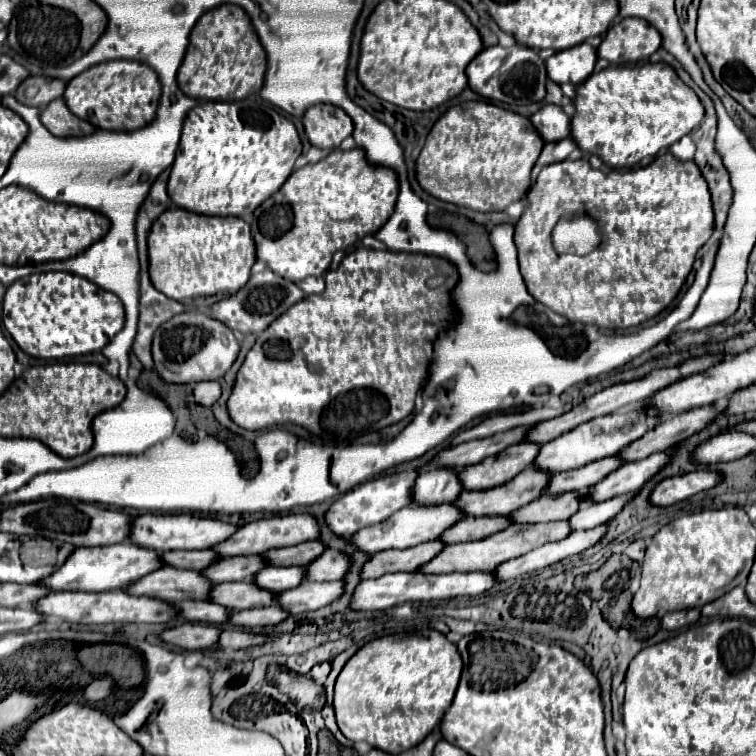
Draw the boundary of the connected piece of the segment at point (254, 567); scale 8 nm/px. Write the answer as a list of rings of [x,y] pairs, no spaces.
[[[233,556],[223,558],[219,564],[211,564],[211,568],[205,568],[203,574],[215,584],[221,582],[235,582],[235,580],[251,580],[255,578],[265,566],[269,566],[265,556]]]

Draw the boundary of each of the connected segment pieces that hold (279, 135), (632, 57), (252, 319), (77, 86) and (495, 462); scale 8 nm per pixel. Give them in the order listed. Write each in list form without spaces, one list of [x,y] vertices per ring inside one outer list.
[[[259,94],[237,102],[201,102],[185,118],[167,190],[177,206],[191,212],[243,216],[287,182],[301,152],[301,138],[293,122]]]
[[[623,18],[607,30],[597,52],[599,58],[609,60],[611,64],[635,64],[657,52],[661,48],[661,40],[661,34],[647,22]]]
[[[267,268],[261,274],[253,274],[251,280],[247,282],[247,286],[243,290],[239,290],[235,296],[229,296],[229,298],[213,304],[211,312],[217,320],[223,320],[223,324],[233,328],[233,332],[253,334],[253,332],[263,332],[263,328],[267,328],[273,320],[277,320],[293,304],[303,300],[303,296],[305,296],[303,290],[293,280],[281,278],[279,274],[275,274]]]
[[[111,60],[97,64],[67,84],[63,100],[75,116],[105,130],[139,130],[157,116],[161,82],[153,68],[135,60]]]
[[[519,442],[519,444],[513,444],[511,448],[505,448],[497,456],[491,456],[475,466],[467,466],[463,470],[463,488],[487,490],[487,488],[505,484],[525,468],[533,466],[539,450],[541,450],[541,444]]]

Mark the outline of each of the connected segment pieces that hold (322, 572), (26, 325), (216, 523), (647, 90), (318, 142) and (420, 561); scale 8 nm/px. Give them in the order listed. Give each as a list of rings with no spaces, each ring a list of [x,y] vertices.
[[[327,550],[319,560],[313,560],[307,566],[307,580],[311,582],[327,582],[327,580],[343,580],[351,568],[351,556],[341,550]]]
[[[43,272],[17,280],[3,298],[3,324],[21,350],[35,358],[67,358],[103,350],[125,324],[121,300],[83,276]]]
[[[191,512],[181,514],[141,514],[135,518],[135,532],[131,540],[143,548],[177,548],[177,550],[203,550],[213,548],[219,542],[231,538],[239,530],[239,524],[229,524],[213,518],[201,518]]]
[[[645,62],[641,66],[609,66],[591,74],[575,98],[575,116],[571,118],[573,140],[583,152],[599,156],[607,166],[635,166],[647,156],[657,156],[685,134],[695,130],[705,108],[697,94],[665,62]]]
[[[311,106],[303,118],[307,138],[313,146],[335,150],[353,134],[353,122],[341,108],[335,106]]]
[[[431,540],[427,544],[417,544],[405,550],[383,550],[377,552],[361,572],[361,578],[379,578],[389,572],[417,572],[423,564],[433,560],[443,550],[441,540]]]

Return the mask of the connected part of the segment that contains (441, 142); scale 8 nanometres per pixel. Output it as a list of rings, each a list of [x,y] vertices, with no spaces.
[[[463,102],[449,108],[431,128],[427,142],[417,158],[417,180],[431,196],[471,208],[477,212],[503,212],[509,204],[521,200],[531,188],[531,170],[543,150],[543,138],[529,118],[495,106],[491,102]]]

